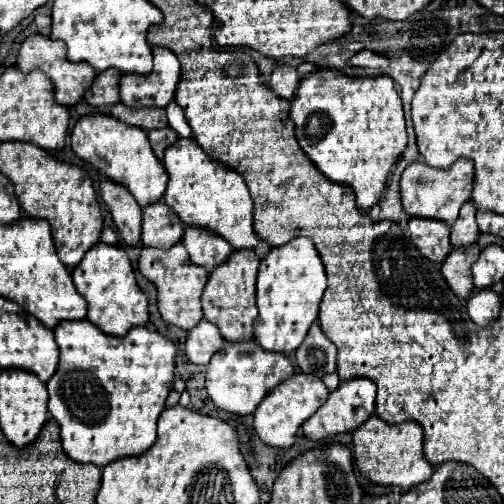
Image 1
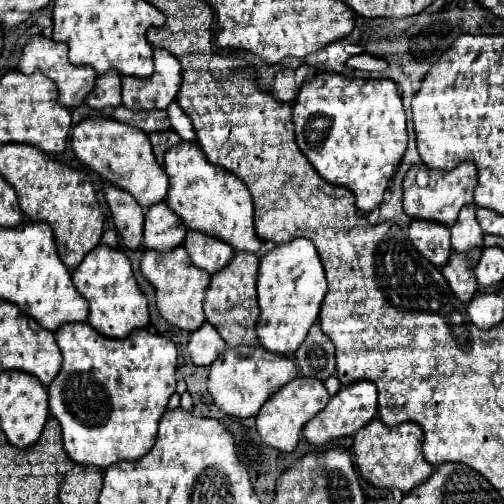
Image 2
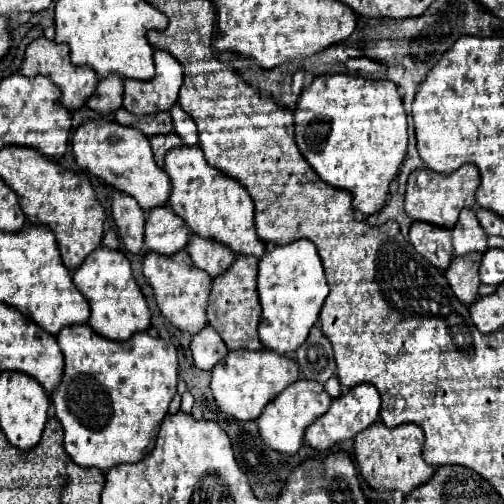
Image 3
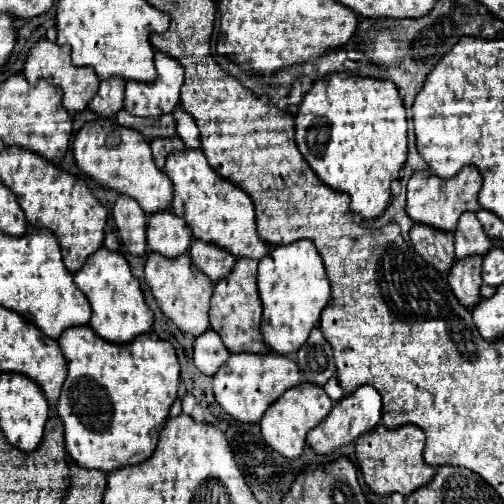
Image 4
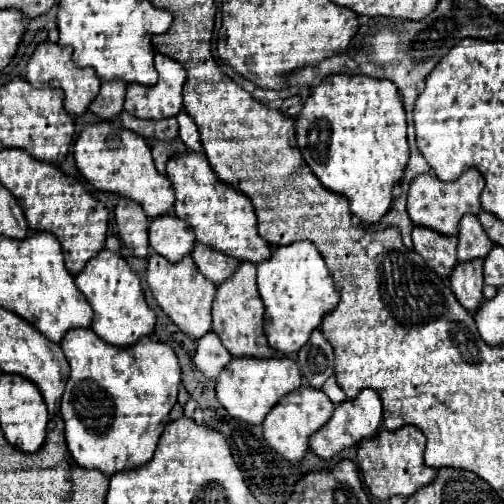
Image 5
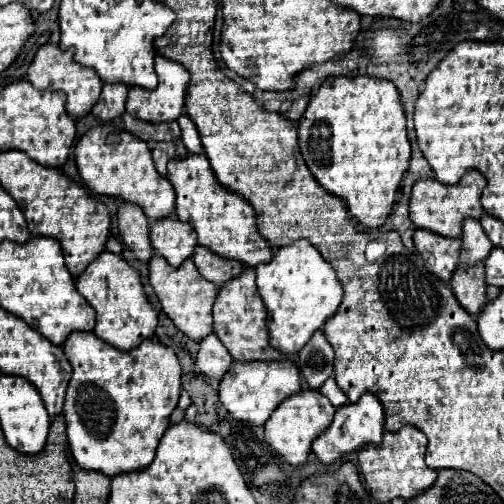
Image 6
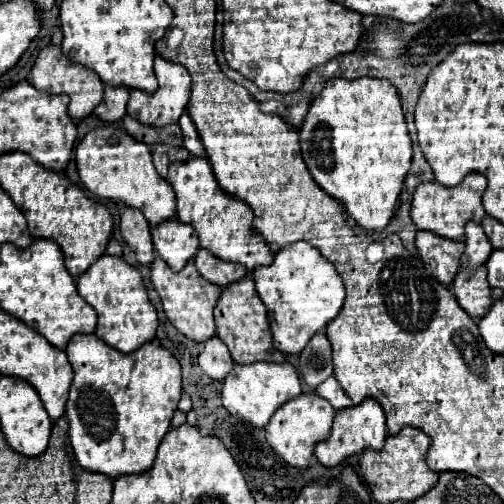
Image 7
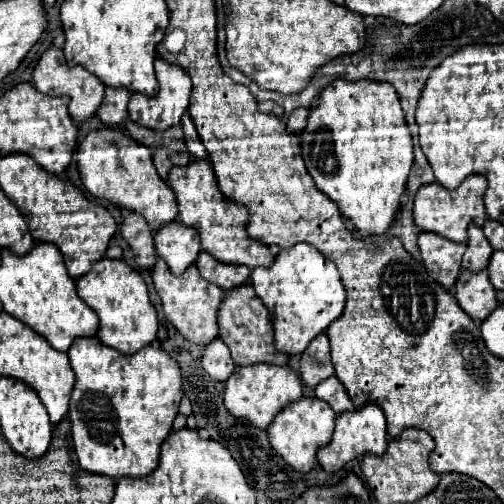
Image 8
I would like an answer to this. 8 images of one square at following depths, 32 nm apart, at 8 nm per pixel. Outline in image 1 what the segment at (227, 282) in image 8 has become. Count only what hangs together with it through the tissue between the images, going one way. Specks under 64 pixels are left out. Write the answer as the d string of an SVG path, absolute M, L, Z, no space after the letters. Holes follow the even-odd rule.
M186 228L182 244L186 246L190 260L196 266L206 268L208 272L212 272L212 268L224 264L228 260L228 256L232 254L232 246L228 242L220 240L220 236L210 234L208 230Z

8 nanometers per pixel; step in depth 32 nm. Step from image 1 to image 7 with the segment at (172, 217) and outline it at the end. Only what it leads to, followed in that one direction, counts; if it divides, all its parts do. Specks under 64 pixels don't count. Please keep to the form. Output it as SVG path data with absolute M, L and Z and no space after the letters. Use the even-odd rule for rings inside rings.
M176 218L154 226L152 240L156 254L172 268L172 272L180 272L184 264L194 260L200 248L196 230L190 224L178 222Z

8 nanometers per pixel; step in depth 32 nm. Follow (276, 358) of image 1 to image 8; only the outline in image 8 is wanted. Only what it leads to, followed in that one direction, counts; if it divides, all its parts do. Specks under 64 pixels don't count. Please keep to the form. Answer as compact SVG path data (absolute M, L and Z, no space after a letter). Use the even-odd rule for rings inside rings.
M254 364L254 366L236 368L236 372L228 378L224 404L232 416L246 418L256 428L268 430L276 414L300 398L302 398L302 382L300 382L300 376L290 366Z

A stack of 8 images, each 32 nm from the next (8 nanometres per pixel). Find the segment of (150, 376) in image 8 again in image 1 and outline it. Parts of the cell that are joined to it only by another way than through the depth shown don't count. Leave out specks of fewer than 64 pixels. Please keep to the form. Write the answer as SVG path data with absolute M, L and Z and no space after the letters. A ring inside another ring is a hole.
M88 320L60 322L54 330L54 336L60 348L60 364L46 388L50 394L48 410L60 424L64 452L74 462L96 464L98 468L104 468L120 458L144 454L156 442L156 422L166 408L168 394L174 388L174 342L146 326L132 328L122 338L108 336L94 324L88 324Z

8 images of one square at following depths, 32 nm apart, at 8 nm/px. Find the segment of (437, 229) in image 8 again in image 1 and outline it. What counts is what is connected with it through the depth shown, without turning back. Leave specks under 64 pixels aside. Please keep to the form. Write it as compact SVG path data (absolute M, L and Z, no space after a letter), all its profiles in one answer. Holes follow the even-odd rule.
M468 158L458 160L448 170L430 168L424 162L414 162L404 170L402 180L400 180L402 206L404 206L408 216L442 220L448 226L452 226L460 208L462 208L462 204L472 200L472 180L474 180L474 164ZM420 176L424 176L424 184L420 184L420 180L418 180Z

